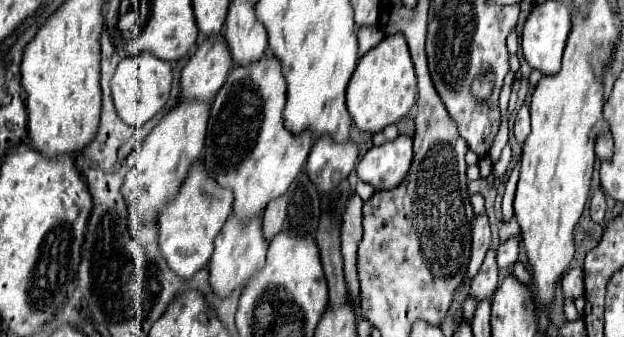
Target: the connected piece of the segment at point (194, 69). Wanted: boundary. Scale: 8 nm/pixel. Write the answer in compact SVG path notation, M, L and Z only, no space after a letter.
M224 36L206 38L182 70L180 96L210 104L222 88L230 66L232 58L226 50Z

